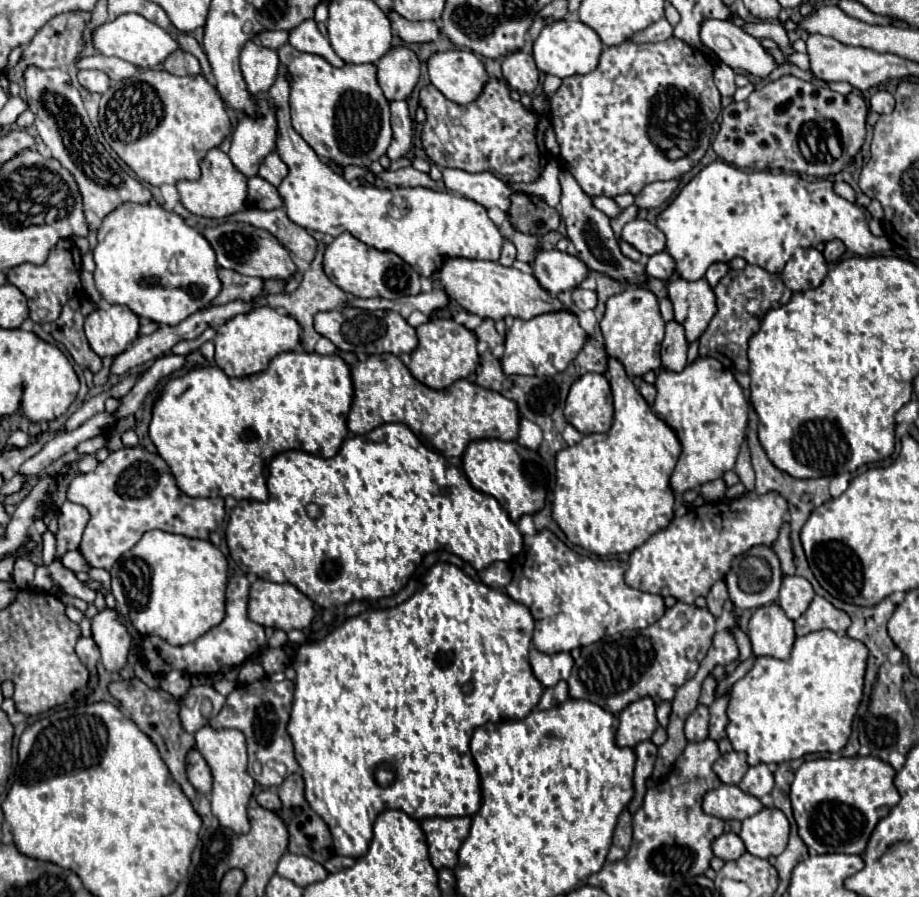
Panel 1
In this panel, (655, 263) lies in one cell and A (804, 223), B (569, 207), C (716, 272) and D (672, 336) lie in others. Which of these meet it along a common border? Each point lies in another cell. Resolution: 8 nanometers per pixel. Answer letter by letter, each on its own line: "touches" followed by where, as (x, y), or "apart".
A: touches (671, 258)
B: touches (644, 269)
C: apart
D: apart

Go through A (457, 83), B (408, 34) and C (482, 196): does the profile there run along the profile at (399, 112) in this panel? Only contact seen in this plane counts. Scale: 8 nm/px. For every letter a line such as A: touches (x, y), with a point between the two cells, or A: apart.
A: apart
B: apart
C: apart

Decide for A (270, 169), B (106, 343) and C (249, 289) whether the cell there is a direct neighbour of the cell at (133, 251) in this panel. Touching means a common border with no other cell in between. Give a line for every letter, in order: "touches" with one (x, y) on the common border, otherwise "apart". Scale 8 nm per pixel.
A: apart
B: touches (127, 308)
C: touches (221, 285)

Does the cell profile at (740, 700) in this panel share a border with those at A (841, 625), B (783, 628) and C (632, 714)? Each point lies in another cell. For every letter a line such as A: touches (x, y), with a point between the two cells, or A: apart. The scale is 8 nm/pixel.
A: touches (820, 630)
B: touches (779, 658)
C: apart

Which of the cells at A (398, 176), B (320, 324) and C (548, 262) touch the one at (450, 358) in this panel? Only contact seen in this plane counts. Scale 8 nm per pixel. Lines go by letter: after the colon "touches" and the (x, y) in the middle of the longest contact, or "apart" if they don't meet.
A: apart
B: touches (417, 341)
C: apart

